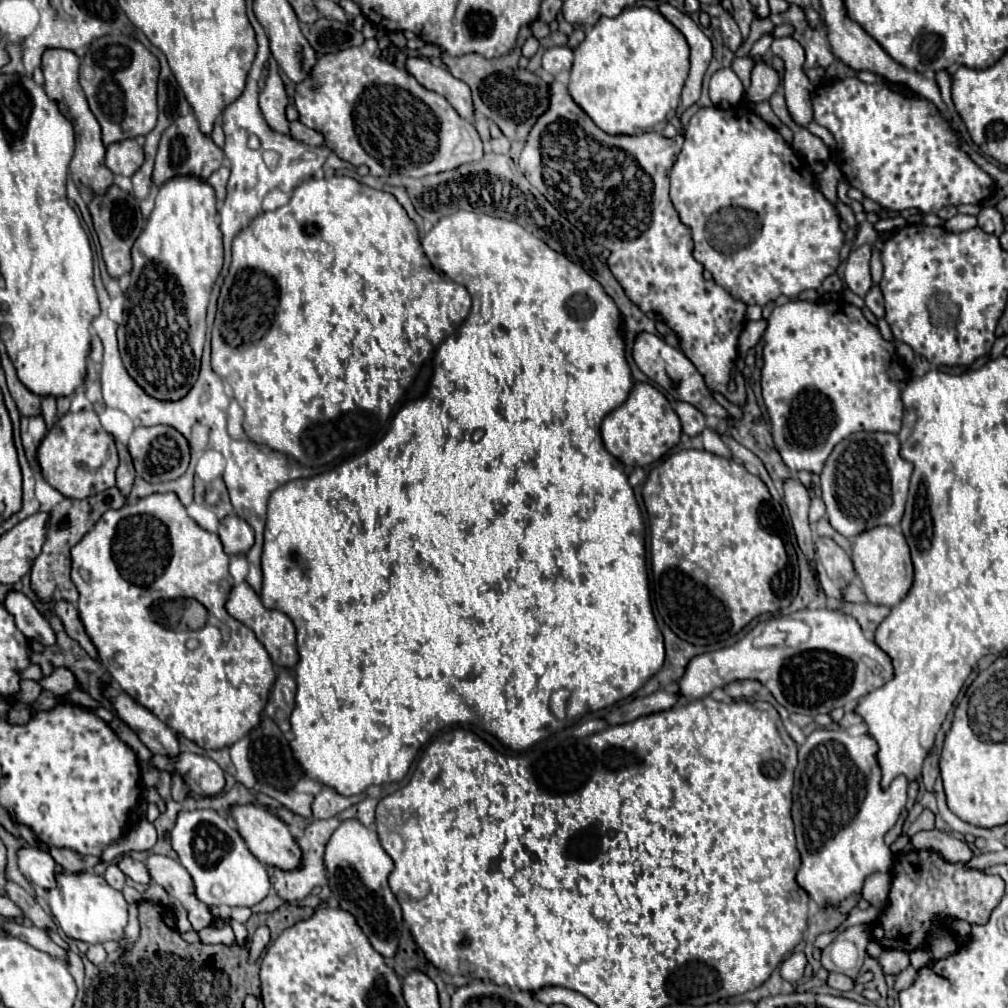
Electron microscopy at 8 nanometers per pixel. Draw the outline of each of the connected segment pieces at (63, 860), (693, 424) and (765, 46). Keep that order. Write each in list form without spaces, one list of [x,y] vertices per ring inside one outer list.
[[[48,847],[50,855],[54,857],[54,861],[58,865],[62,865],[66,871],[90,871],[98,861],[100,857],[92,857],[92,855],[80,855],[72,849],[64,849],[64,847]]]
[[[676,403],[674,411],[676,411],[676,415],[680,417],[682,431],[684,431],[686,435],[694,437],[694,435],[700,435],[700,433],[704,431],[704,427],[706,427],[704,415],[702,415],[694,405],[690,405],[690,403]]]
[[[764,35],[764,37],[760,37],[754,45],[752,45],[752,49],[750,49],[750,57],[752,59],[758,59],[758,57],[762,57],[768,49],[770,49],[770,43],[772,43],[772,37],[770,35]]]

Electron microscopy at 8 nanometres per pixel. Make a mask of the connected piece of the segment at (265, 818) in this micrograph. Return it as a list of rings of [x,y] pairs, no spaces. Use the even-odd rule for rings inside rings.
[[[252,803],[248,805],[232,805],[230,807],[230,819],[234,821],[238,833],[242,835],[242,839],[246,841],[250,853],[262,861],[268,867],[280,867],[280,869],[290,869],[290,867],[298,867],[298,859],[302,859],[300,847],[294,841],[292,833],[288,831],[286,823],[280,821],[274,813],[270,813],[264,807],[256,807]]]

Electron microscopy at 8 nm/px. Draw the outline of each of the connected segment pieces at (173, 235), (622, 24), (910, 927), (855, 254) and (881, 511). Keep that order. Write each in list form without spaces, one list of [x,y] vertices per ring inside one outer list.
[[[196,175],[168,179],[158,195],[146,229],[132,247],[132,279],[126,291],[124,323],[118,329],[122,361],[132,379],[156,399],[180,399],[192,387],[200,371],[206,333],[206,307],[210,289],[222,269],[222,233],[216,223],[216,195],[212,185]]]
[[[630,7],[614,19],[600,17],[592,31],[586,33],[584,41],[574,49],[568,93],[602,131],[610,135],[642,135],[674,117],[680,103],[680,91],[688,77],[688,65],[688,43],[670,21],[650,7]]]
[[[934,851],[896,853],[892,875],[894,875],[894,877],[892,877],[892,889],[890,889],[890,903],[888,903],[888,907],[884,909],[884,913],[882,913],[882,917],[878,919],[878,923],[872,927],[872,933],[874,933],[876,941],[880,941],[882,947],[892,947],[892,949],[912,951],[912,949],[916,949],[916,947],[924,947],[924,945],[926,945],[926,939],[928,939],[928,935],[930,935],[930,931],[932,931],[934,927],[940,927],[940,925],[942,925],[942,917],[956,917],[956,919],[964,919],[964,921],[968,921],[968,923],[986,923],[986,919],[990,917],[990,911],[1000,903],[1000,899],[1002,899],[1002,895],[1004,895],[1004,881],[1002,881],[1000,875],[984,875],[982,871],[970,871],[970,869],[964,867],[964,863],[948,863],[948,861],[944,861],[944,859],[942,859],[938,853],[934,853]]]
[[[860,245],[850,251],[850,257],[846,262],[843,281],[848,285],[848,289],[854,291],[858,297],[866,297],[866,293],[872,287],[870,257],[872,257],[872,247]]]
[[[854,433],[840,441],[834,451],[830,453],[826,467],[822,469],[820,483],[822,483],[822,499],[826,503],[826,513],[828,521],[832,527],[842,533],[848,539],[854,539],[858,533],[876,527],[876,525],[890,525],[896,527],[900,525],[900,519],[904,515],[904,505],[908,497],[908,483],[912,475],[912,465],[902,459],[900,455],[900,441],[892,433]]]

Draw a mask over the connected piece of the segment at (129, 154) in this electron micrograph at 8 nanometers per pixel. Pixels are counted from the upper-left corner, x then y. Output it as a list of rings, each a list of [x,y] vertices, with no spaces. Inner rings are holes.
[[[124,139],[108,145],[104,163],[114,175],[132,177],[144,163],[144,151],[136,143],[136,139]]]

